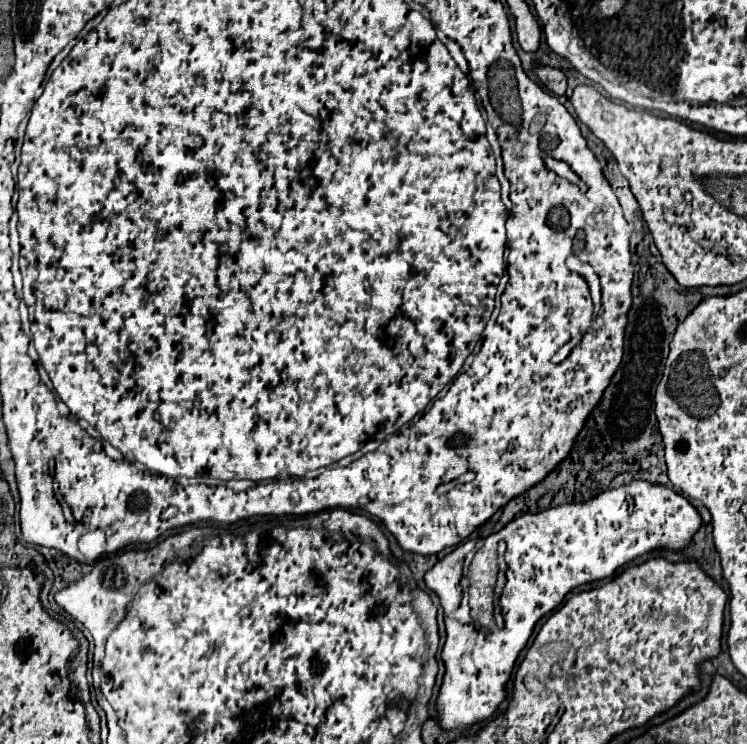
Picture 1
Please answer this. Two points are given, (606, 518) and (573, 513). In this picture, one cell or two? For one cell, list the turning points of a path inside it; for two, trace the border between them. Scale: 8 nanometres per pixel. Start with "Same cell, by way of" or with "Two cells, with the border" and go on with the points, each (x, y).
Same cell, by way of (599, 505)

